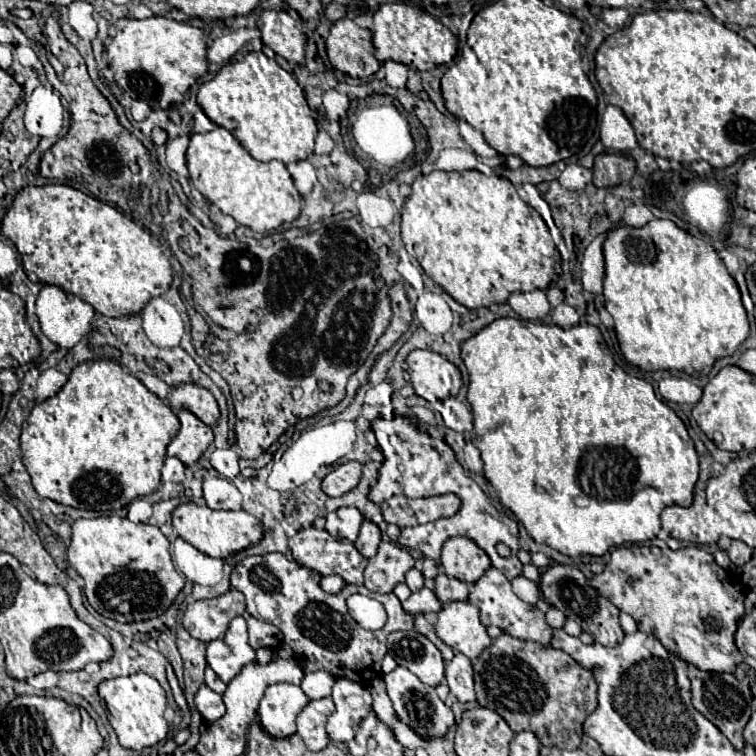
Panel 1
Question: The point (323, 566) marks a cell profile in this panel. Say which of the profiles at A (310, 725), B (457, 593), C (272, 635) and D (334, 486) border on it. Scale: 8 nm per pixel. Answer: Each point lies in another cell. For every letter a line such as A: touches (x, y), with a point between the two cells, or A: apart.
A: apart
B: apart
C: apart
D: apart

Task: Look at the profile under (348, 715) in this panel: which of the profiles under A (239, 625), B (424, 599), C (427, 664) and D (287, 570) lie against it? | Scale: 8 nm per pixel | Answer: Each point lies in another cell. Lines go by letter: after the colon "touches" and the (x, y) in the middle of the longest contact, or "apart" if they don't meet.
A: apart
B: apart
C: apart
D: touches (352, 680)

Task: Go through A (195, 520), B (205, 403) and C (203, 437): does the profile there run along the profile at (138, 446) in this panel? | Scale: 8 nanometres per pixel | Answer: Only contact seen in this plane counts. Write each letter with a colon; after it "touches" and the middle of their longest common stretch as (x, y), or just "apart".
A: apart
B: touches (170, 406)
C: touches (176, 433)

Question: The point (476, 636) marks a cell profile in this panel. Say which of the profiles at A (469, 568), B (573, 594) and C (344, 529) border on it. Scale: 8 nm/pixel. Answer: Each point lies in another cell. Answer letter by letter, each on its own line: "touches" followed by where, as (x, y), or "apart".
A: apart
B: apart
C: apart

